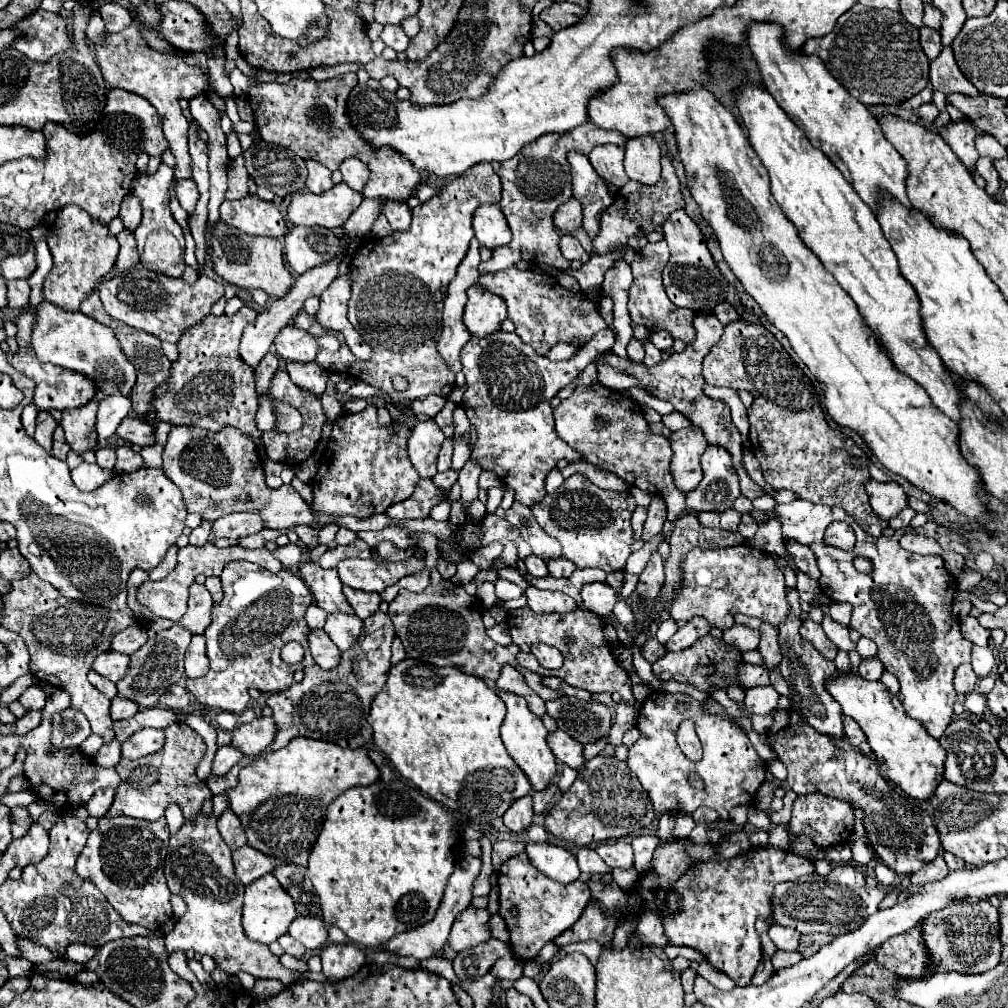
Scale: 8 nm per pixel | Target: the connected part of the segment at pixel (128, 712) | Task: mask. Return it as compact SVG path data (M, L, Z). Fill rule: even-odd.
M114 698L112 706L110 706L110 716L112 720L124 720L124 718L132 718L140 708L136 706L136 702L128 702L128 698Z

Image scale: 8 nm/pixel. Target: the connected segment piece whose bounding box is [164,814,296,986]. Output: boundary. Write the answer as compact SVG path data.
M200 814L194 822L184 822L184 826L170 836L164 874L170 892L178 894L188 906L186 914L176 922L174 930L164 936L168 954L176 950L208 954L228 974L248 972L254 978L276 978L284 986L296 982L292 970L284 968L268 946L252 942L244 934L242 928L244 884L240 884L240 880L234 874L232 850L222 840L216 828L214 814L212 818L204 818Z

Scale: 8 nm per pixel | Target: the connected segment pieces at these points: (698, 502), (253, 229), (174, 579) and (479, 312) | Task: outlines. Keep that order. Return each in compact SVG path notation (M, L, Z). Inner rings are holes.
M708 446L700 458L704 478L686 496L686 506L692 512L724 512L732 508L734 500L740 496L738 474L732 466L732 458L724 448Z
M252 194L236 202L224 200L224 204L220 206L220 220L242 230L248 236L282 238L284 234L288 234L288 222L276 208L276 204L260 200Z
M206 542L204 546L186 546L186 548L180 548L178 550L178 564L176 568L168 574L168 578L162 578L160 582L144 582L140 588L138 588L138 602L148 606L156 616L160 618L168 618L168 620L180 620L184 616L184 610L186 610L186 596L188 596L188 588L190 584L194 582L194 576L196 574L206 574L206 576L220 576L224 566L230 562L230 560L248 560L248 562L254 562L270 572L278 572L282 568L280 560L274 558L274 554L266 548L262 550L244 550L240 546L230 546L230 548L216 548L214 544Z
M480 284L468 288L468 302L464 310L464 324L472 336L486 336L500 328L508 318L504 300Z

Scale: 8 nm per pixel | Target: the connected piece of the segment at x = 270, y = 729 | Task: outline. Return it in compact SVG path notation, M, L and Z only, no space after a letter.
M272 716L256 718L250 724L234 728L232 746L242 750L246 756L258 756L270 746L272 738L276 738L276 722L272 722Z

